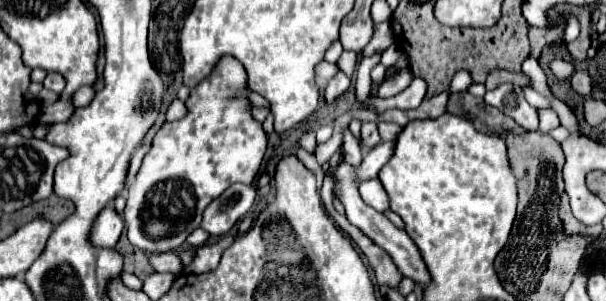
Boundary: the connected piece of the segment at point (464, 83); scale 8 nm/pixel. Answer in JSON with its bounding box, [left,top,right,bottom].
[450,69,474,93]

